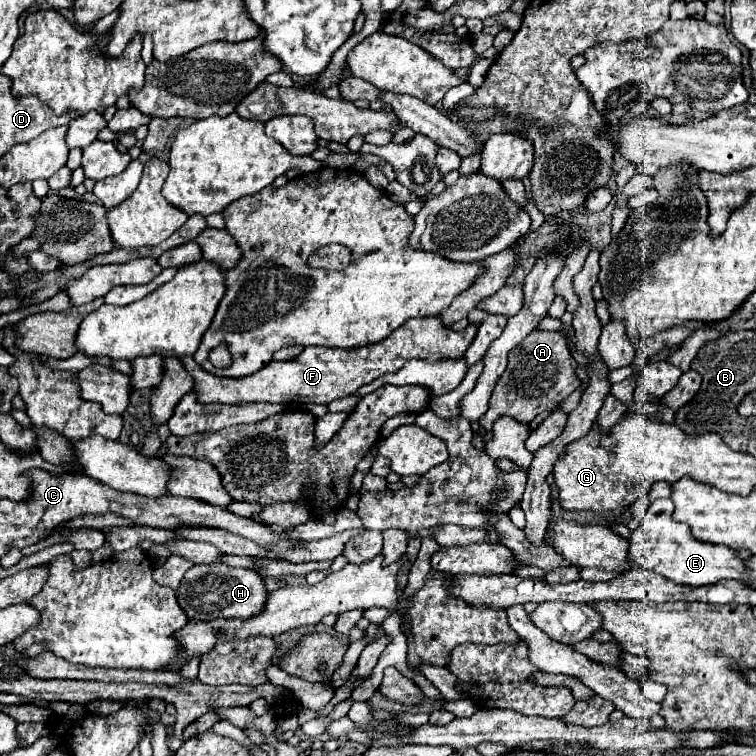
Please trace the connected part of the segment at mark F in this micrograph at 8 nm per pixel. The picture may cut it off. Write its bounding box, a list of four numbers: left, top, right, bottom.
[181,316,477,404]

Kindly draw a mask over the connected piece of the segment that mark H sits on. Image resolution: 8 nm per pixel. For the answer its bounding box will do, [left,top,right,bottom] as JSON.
[177,564,267,620]

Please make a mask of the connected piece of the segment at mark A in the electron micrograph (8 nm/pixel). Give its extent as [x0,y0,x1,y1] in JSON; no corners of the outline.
[479,330,581,430]

